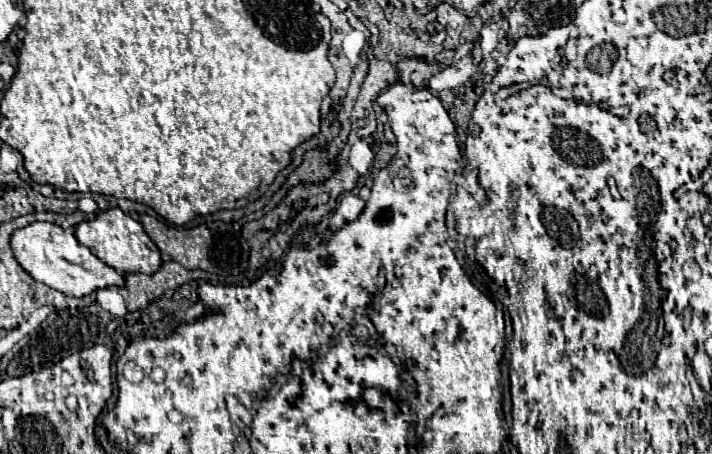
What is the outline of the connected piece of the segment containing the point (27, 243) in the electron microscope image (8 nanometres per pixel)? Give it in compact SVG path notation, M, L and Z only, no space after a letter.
M32 222L24 228L18 228L12 234L10 240L12 252L18 260L18 264L36 280L42 282L54 290L64 292L66 296L88 296L100 288L106 286L124 286L122 274L118 274L114 268L104 264L100 258L96 258L86 246L82 246L76 236L68 230L68 234L50 222Z

